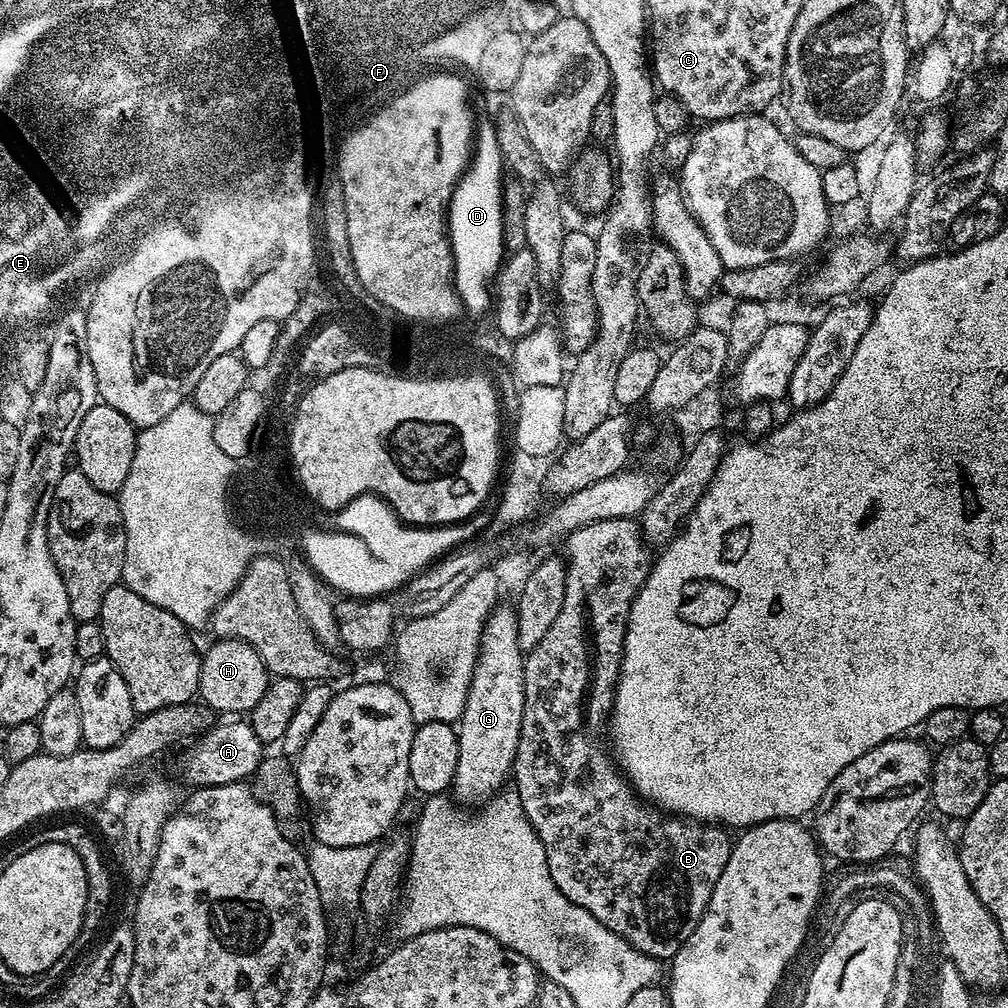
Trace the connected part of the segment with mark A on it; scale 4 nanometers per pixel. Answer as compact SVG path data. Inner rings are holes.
M232 718L229 724L217 723L207 732L199 737L193 743L192 749L184 756L184 776L192 783L192 786L207 786L210 784L238 784L247 781L249 777L255 773L256 767L260 765L261 760L266 755L265 745L261 744L260 739L254 730L251 723L244 718Z

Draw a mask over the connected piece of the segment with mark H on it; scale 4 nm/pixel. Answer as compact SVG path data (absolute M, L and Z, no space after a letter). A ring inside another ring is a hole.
M213 639L208 649L203 649L200 657L200 686L198 696L216 714L248 714L266 694L270 683L268 667L250 646L241 640Z

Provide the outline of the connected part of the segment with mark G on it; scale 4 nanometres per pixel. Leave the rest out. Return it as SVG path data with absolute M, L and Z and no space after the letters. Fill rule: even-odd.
M504 602L497 603L496 607L492 609L491 614L488 616L488 620L484 623L484 629L482 630L482 638L480 639L480 653L476 659L476 665L474 666L474 678L470 682L470 690L468 691L468 697L466 698L466 706L464 707L464 713L461 714L458 721L458 770L456 776L452 780L451 791L456 792L455 799L460 800L480 800L479 802L487 801L489 798L495 797L496 792L504 784L504 779L509 779L512 772L512 763L516 760L516 751L518 750L518 738L520 737L520 731L522 730L522 714L524 713L524 658L525 653L520 647L518 642L518 618L516 617L515 607L511 603L504 604Z

